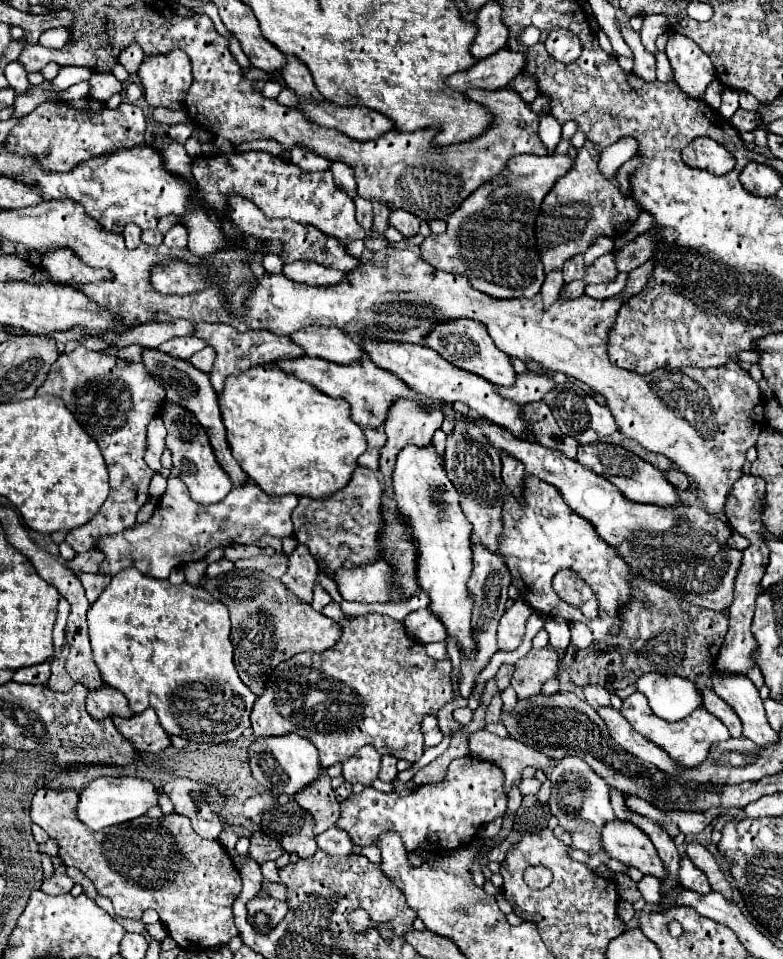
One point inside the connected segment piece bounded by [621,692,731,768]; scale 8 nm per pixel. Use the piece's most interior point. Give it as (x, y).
(688, 741)

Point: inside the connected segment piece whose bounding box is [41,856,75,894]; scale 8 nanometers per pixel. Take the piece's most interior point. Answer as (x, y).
(59, 883)

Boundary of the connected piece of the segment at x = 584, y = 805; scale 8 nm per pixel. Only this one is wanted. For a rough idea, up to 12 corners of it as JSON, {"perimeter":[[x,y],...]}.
{"perimeter":[[575,756],[551,772],[551,814],[597,854],[617,816],[609,786]]}

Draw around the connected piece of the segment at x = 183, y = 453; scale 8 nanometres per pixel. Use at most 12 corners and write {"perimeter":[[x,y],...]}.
{"perimeter":[[169,400],[167,448],[191,498],[221,502],[233,482],[203,426]]}

